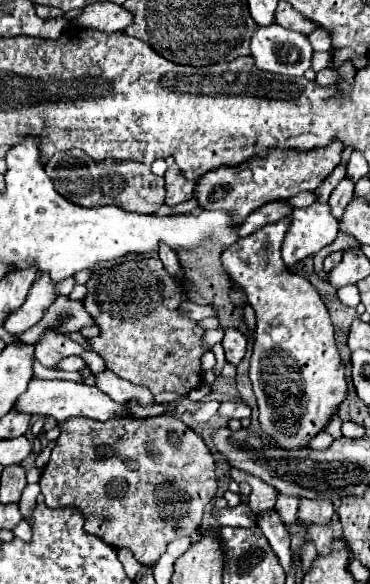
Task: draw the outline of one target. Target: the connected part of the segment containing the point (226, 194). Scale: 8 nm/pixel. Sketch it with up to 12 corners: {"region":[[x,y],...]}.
{"region":[[344,144],[270,148],[204,174],[200,208],[240,224],[266,202],[316,190]]}

